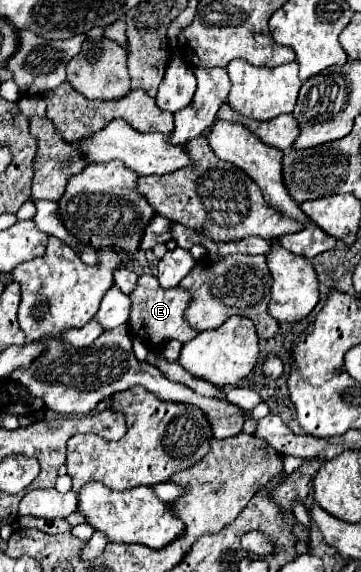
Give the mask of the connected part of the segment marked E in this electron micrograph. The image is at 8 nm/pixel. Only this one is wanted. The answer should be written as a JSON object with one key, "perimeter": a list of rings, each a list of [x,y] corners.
{"perimeter":[[[140,276],[136,290],[130,294],[132,298],[132,312],[130,312],[130,328],[134,336],[142,338],[148,346],[160,348],[166,340],[176,338],[176,340],[190,340],[198,334],[198,330],[190,328],[186,322],[186,306],[190,304],[190,290],[186,288],[170,288],[164,290],[154,276]]]}

